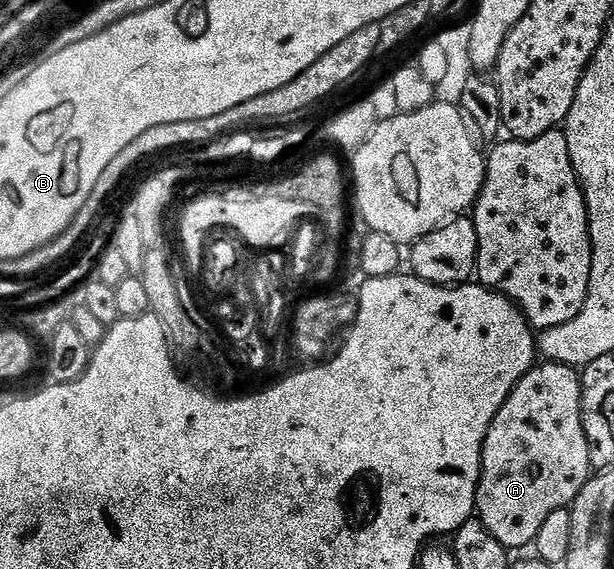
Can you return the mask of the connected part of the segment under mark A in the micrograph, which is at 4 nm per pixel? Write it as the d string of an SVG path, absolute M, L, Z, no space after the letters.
M540 362L521 377L505 405L501 405L493 425L489 425L489 433L483 442L483 468L479 474L475 509L485 529L489 529L505 548L530 548L549 513L562 507L570 508L585 481L593 474L591 450L583 428L582 388L581 375L576 368Z

